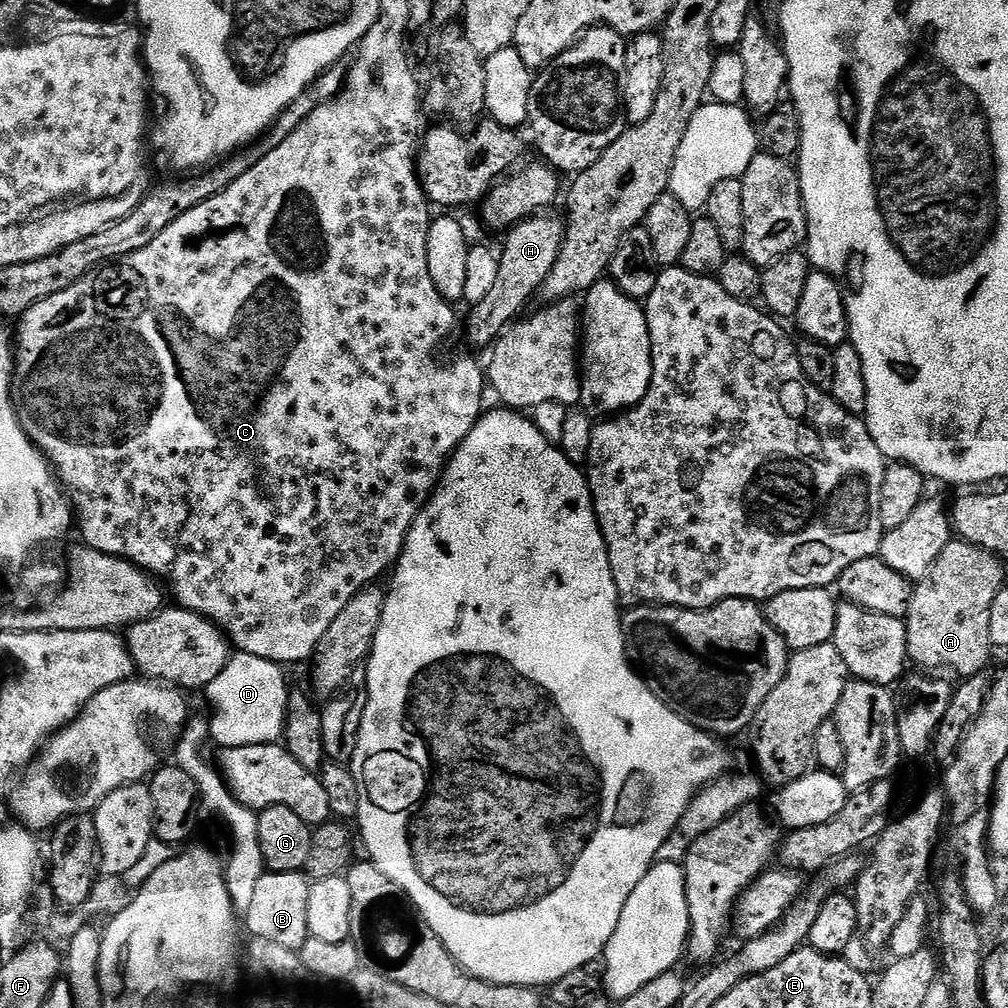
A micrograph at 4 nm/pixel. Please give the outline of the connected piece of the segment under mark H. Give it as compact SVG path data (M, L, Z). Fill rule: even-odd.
M537 214L528 216L520 220L511 228L507 229L508 238L504 242L504 253L499 253L498 259L498 279L494 281L494 286L487 292L486 298L482 302L471 305L472 313L468 316L468 340L476 348L491 349L496 341L508 331L510 325L521 315L520 311L528 304L528 299L532 295L539 293L543 289L546 278L551 274L554 262L558 262L558 254L564 245L564 225L565 221L552 214Z

